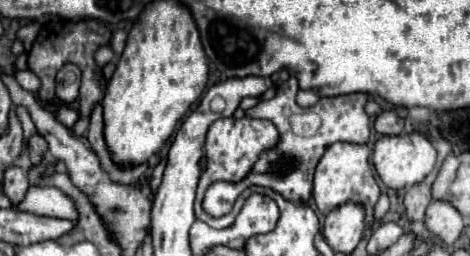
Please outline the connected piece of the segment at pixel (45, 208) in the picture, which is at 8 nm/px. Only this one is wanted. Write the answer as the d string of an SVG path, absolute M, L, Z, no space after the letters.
M31 186L25 200L17 206L17 210L31 212L37 216L77 220L77 210L73 200L65 196L61 190L49 186Z

